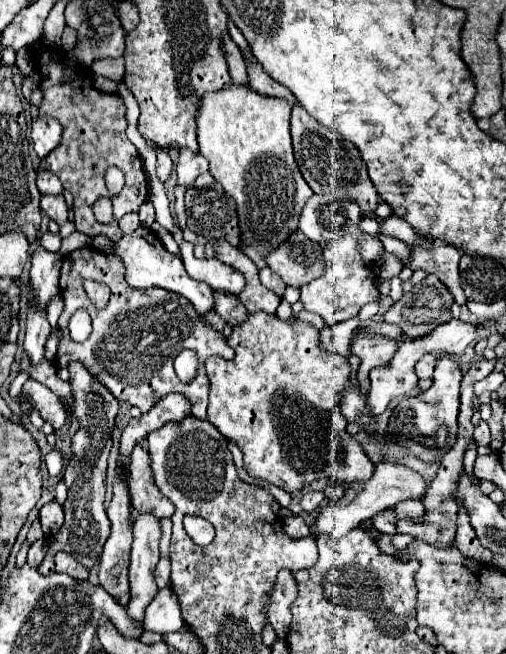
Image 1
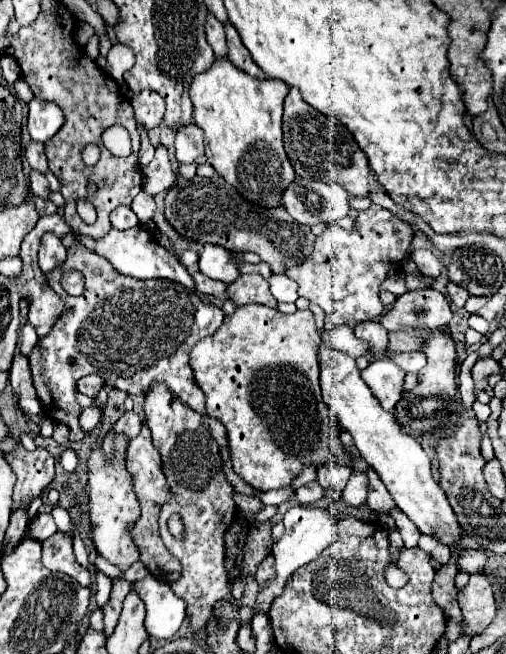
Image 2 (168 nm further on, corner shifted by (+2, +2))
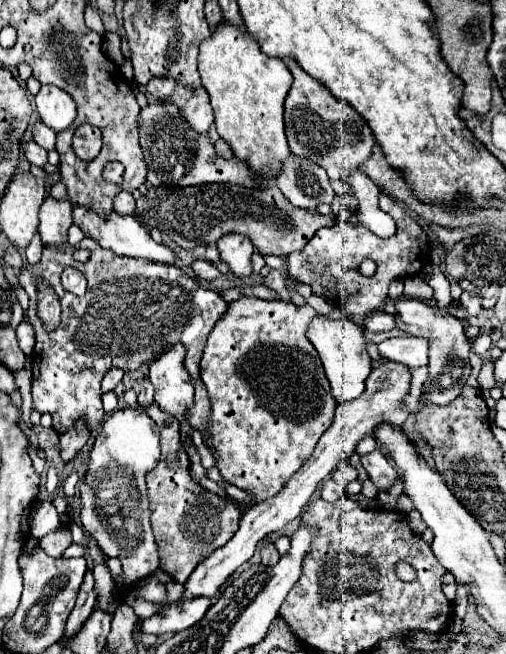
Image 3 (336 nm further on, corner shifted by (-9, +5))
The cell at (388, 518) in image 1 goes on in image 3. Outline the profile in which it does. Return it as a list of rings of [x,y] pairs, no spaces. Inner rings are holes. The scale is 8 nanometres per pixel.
[[[373,450],[365,456],[361,456],[361,466],[367,470],[371,482],[379,488],[379,490],[387,490],[395,480],[397,480],[397,472],[395,468],[387,462],[387,458],[381,454],[381,450]]]

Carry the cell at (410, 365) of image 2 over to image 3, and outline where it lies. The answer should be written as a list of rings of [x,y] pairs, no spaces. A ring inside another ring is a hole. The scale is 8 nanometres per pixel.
[[[403,336],[403,338],[389,338],[379,344],[379,354],[405,364],[409,368],[413,366],[427,366],[429,362],[429,346],[425,338],[413,338],[413,336]]]

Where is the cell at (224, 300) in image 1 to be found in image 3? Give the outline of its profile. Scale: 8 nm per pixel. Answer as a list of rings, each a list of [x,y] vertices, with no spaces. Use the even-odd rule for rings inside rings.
[[[195,260],[195,262],[191,264],[191,268],[193,268],[193,272],[195,272],[199,278],[203,278],[203,280],[213,280],[213,278],[221,276],[221,272],[219,272],[211,262],[207,262],[207,260]]]

